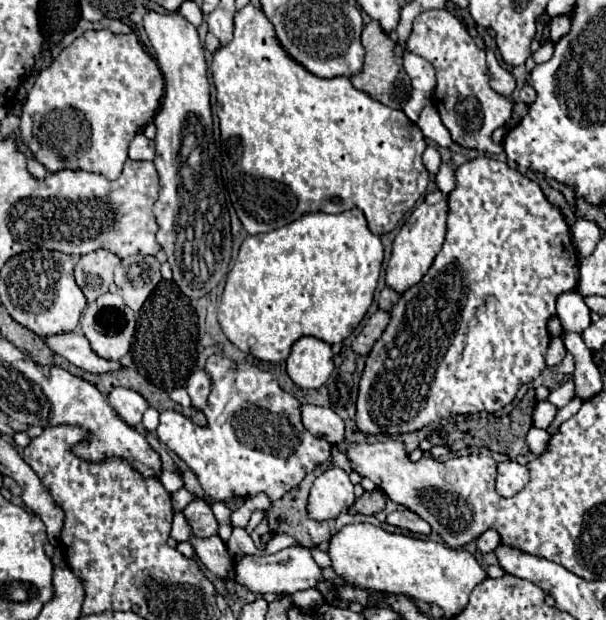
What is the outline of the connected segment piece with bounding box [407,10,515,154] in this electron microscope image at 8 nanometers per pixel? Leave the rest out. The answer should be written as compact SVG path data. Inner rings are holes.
M447 10L421 12L413 22L413 32L407 40L407 48L409 52L431 62L435 68L437 86L433 106L437 108L443 124L451 132L453 142L463 148L501 154L503 146L493 142L491 136L497 128L503 128L511 120L511 110L515 102L497 94L489 86L485 52L477 48L465 24Z

